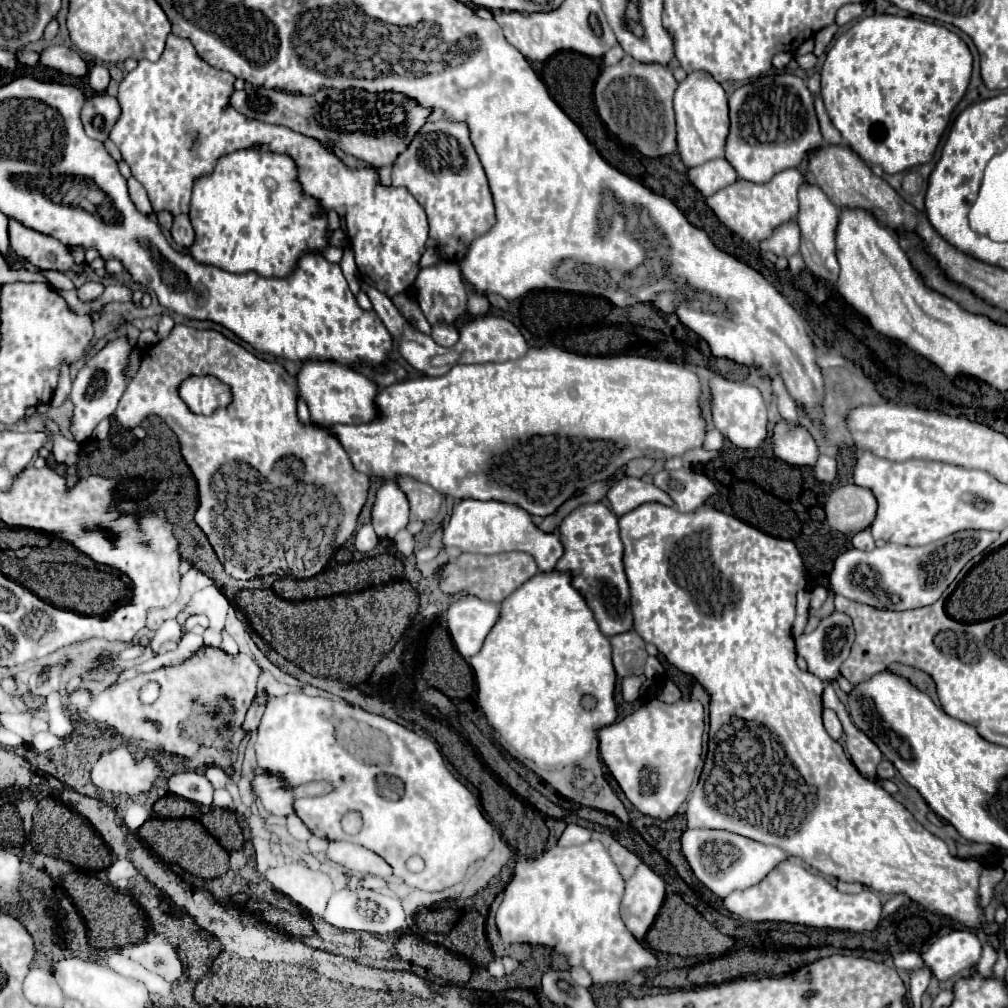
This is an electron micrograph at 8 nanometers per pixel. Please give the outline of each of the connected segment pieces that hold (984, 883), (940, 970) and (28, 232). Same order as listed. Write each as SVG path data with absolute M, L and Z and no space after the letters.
M1001 867L984 868L979 882L980 906L983 909L990 903L996 887L1004 877L1004 870Z
M956 930L940 936L924 954L924 968L940 982L952 980L962 970L978 962L982 946L978 936L968 930Z
M14 218L8 222L8 232L12 252L36 268L54 268L60 272L76 268L70 246L64 246L60 240L40 234L22 222L16 222Z

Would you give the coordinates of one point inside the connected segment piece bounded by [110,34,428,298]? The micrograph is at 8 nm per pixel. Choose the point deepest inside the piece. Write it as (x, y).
(176, 122)

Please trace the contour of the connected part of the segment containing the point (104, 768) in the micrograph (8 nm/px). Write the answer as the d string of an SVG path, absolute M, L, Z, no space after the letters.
M123 745L100 756L92 770L92 782L104 792L140 794L150 790L160 774L154 758L146 755L142 762L136 762L128 745Z

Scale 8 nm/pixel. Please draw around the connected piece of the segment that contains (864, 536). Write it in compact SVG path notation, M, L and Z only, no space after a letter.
M862 530L852 538L852 544L858 550L872 550L874 548L874 538L872 538L870 530Z

